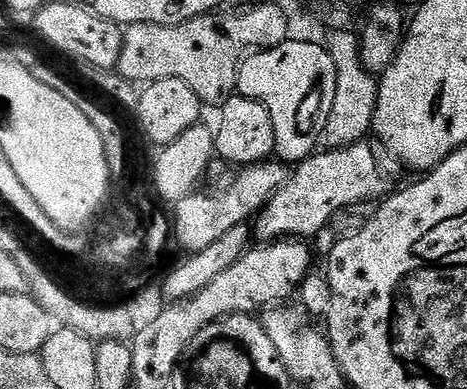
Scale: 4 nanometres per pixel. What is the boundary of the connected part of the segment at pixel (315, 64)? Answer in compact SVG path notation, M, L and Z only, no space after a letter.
M294 40L251 52L238 67L237 92L268 107L272 127L279 133L274 152L283 163L305 161L319 148L318 140L326 136L328 114L336 96L336 63L332 63L325 44Z

